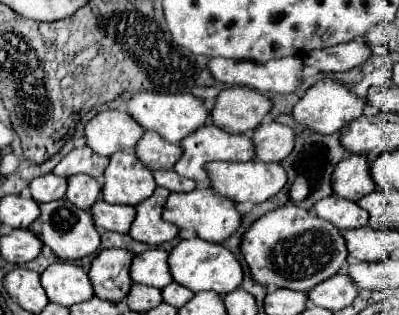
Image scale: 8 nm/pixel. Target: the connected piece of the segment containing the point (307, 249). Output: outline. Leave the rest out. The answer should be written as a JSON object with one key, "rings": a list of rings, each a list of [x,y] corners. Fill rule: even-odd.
{"rings":[[[296,205],[278,207],[254,221],[242,235],[240,253],[256,283],[304,293],[336,275],[348,257],[342,233],[332,223],[316,217],[312,209],[306,211]]]}

